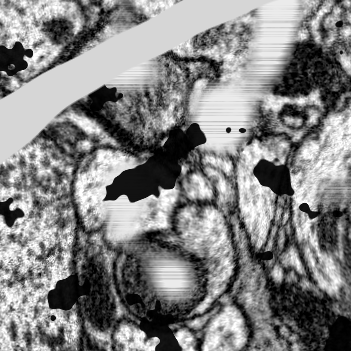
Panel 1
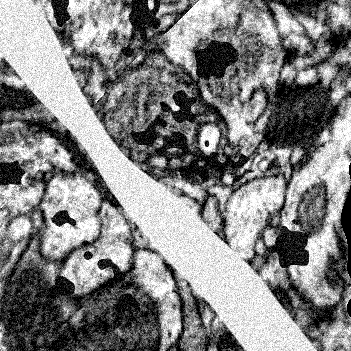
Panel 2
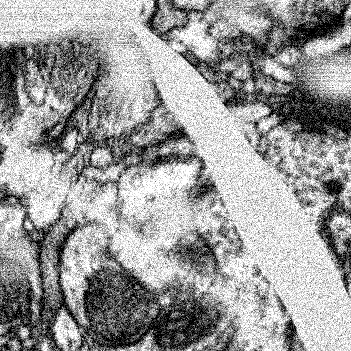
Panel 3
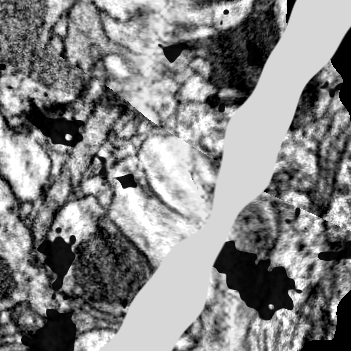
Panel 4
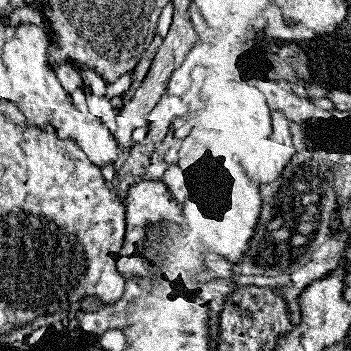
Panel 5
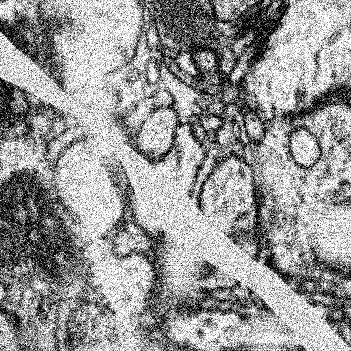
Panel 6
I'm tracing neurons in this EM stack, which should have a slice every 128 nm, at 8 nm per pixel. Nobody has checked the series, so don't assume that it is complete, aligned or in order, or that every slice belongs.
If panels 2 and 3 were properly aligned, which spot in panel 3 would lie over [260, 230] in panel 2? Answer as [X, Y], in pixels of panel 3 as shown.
[22, 212]

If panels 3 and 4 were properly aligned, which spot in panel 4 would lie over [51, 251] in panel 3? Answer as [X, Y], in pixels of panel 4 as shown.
[37, 238]

